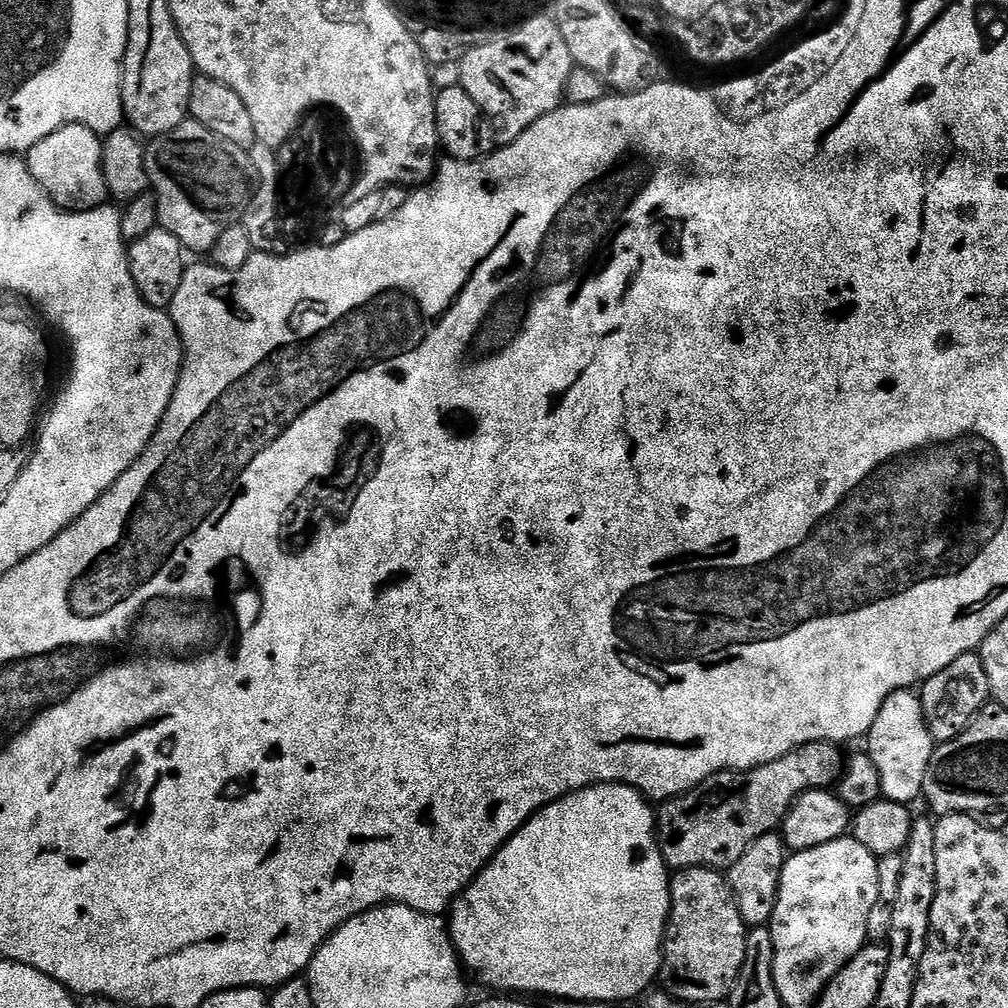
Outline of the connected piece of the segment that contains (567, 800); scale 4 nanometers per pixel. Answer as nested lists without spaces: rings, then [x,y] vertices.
[[[595,784],[592,788],[584,788],[581,792],[572,792],[568,796],[563,796],[560,800],[555,800],[553,804],[546,804],[540,811],[536,812],[516,833],[506,841],[503,848],[496,851],[492,861],[485,864],[484,869],[477,874],[475,880],[456,897],[450,909],[450,931],[452,933],[452,945],[456,947],[456,952],[460,955],[461,965],[469,973],[472,972],[485,984],[492,988],[496,994],[528,994],[524,992],[533,992],[536,996],[548,996],[557,1000],[583,1000],[589,1005],[592,1004],[616,1004],[619,1000],[632,1000],[635,996],[643,997],[649,991],[648,987],[652,983],[657,983],[658,977],[662,972],[662,961],[664,959],[664,934],[668,931],[668,911],[672,905],[672,889],[670,887],[670,869],[664,863],[664,854],[660,851],[660,842],[658,839],[658,816],[654,811],[653,805],[645,797],[641,796],[636,789],[628,784]]]

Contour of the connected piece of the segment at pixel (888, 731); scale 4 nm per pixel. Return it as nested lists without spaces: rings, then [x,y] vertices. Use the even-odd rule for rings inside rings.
[[[901,690],[892,694],[866,737],[866,752],[874,766],[878,766],[883,799],[905,806],[911,805],[911,800],[921,799],[926,770],[934,751],[932,731],[928,729],[928,720],[924,717],[924,701],[914,693],[912,690]]]

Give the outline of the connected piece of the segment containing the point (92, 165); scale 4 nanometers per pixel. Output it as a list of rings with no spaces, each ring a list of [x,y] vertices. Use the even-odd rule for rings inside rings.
[[[67,124],[42,138],[26,154],[30,174],[44,193],[65,212],[91,212],[105,203],[108,196],[106,157],[101,137],[81,124]]]

